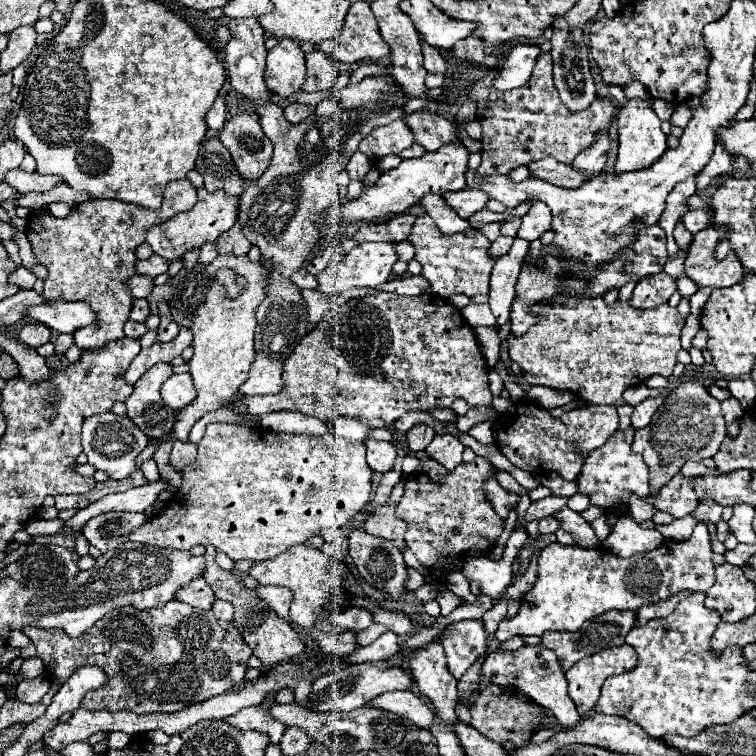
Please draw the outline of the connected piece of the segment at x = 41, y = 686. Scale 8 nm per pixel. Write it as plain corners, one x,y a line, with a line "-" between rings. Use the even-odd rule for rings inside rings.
44,676
23,680
17,688
16,698
29,704
40,702
50,686
51,680

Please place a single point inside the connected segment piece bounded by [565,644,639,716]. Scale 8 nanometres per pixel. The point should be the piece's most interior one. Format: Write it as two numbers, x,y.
585,678

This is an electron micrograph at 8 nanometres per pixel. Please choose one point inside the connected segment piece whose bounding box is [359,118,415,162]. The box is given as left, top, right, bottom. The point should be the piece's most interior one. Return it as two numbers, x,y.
395,137

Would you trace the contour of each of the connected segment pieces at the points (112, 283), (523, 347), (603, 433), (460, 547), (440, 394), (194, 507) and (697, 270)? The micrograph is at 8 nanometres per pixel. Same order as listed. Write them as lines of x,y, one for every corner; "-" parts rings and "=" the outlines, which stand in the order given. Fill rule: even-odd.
175,180
167,184
163,192
163,204
159,210
147,210
137,204
121,200
89,200
75,208
67,218
55,218
51,214
37,214
29,228
27,238
33,246
33,254
39,264
51,266
51,278
45,280
45,300
83,300
97,314
97,324
81,328
73,334
73,344
85,350
99,350
111,340
123,338
123,324
129,318
131,294
123,282
135,274
135,248
145,242
149,228
171,220
179,212
187,212
195,206
197,190
189,180
=
559,296
555,302
545,302
535,308
539,316
543,316
535,326
531,326
525,336
507,338
509,342
509,358
517,362
529,384
551,386
557,390
569,390
575,396
587,400
589,405
613,405
621,401
626,388
643,383
655,374
671,376
675,368
677,352
681,350
681,330
685,324
685,316
671,308
669,304
637,310
629,306
629,302
615,302
607,306
603,298
595,300
577,300
=
525,400
525,402
513,404
503,416
497,418
497,424
495,424
495,444
509,458
509,462
513,466
521,468
521,470
527,470
527,472
531,472
535,476
557,472
565,480
575,480
579,476
579,472
581,472
585,456
589,452
593,452
595,448
603,446
607,442
607,438
611,438
611,434
617,432
617,426
619,426
619,418
617,418
617,408
615,406
573,408
573,410
563,412
559,418
553,418
549,414
549,410
543,410
541,406
531,404
529,400
=
475,456
473,462
461,462
443,482
429,480
425,472
407,480
397,516
407,522
405,542
423,566
439,570
449,558
461,558
469,550
489,552
497,544
505,526
483,490
487,478
495,478
497,472
485,456
=
373,292
327,312
285,360
283,390
275,396
251,396
245,404
247,410
257,416
275,410
295,410
323,422
347,416
371,428
391,428
397,418
409,410
431,412
435,408
451,408
455,398
465,398
469,406
489,406
493,400
489,392
487,362
475,340
473,328
465,322
461,312
449,300
435,294
399,296
395,292
=
209,424
205,430
205,436
201,438
199,446
199,456
193,464
185,466
181,470
181,478
183,478
183,486
177,490
177,494
173,496
173,502
167,504
165,512
155,516
153,520
145,522
141,528
133,530
129,534
129,540
133,542
141,542
141,544
151,544
157,548
177,548
177,550
191,550
197,544
211,544
215,546
219,552
225,552
231,560
271,560
279,554
283,554
289,546
293,544
303,544
305,540
309,540
311,536
319,534
325,528
343,528
355,514
361,512
361,508
369,502
371,496
371,468
367,468
367,460
365,460
365,448
363,442
349,442
341,436
335,434
325,434
321,438
317,436
293,436
293,434
277,434
265,428
243,428
243,426
233,426
233,424
=
707,226
703,232
697,232
693,236
685,258
685,274
699,288
729,288
743,280
745,270
733,252
723,262
717,262
713,256
719,238
723,238
725,234
727,228

